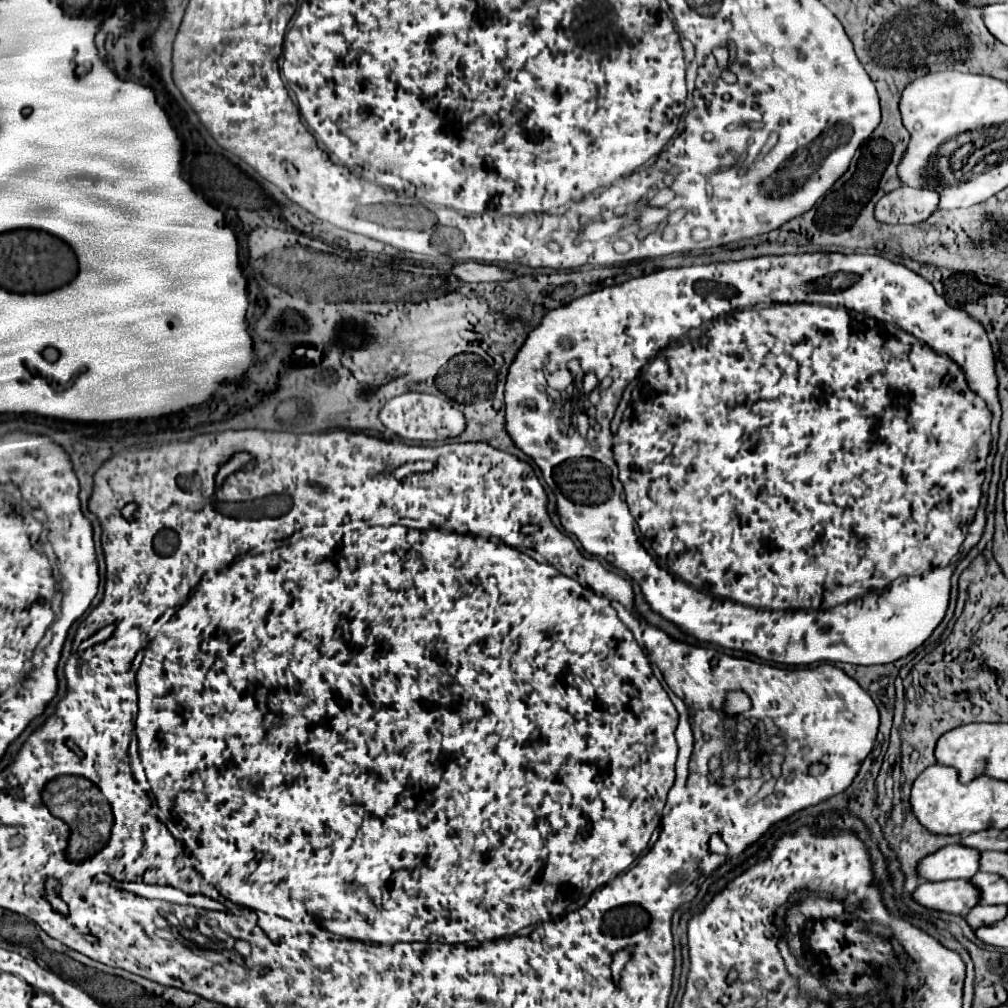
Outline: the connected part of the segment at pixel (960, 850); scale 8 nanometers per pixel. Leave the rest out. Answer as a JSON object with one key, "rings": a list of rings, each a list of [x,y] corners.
{"rings":[[[947,845],[919,863],[919,877],[927,881],[971,879],[979,871],[979,851],[965,845]]]}

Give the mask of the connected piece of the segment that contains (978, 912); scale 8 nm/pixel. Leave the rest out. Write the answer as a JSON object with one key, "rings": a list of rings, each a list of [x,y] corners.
{"rings":[[[979,903],[971,909],[971,913],[965,919],[973,929],[979,929],[983,925],[991,925],[995,921],[1001,921],[1003,917],[1007,917],[1007,905],[983,905],[983,903]]]}

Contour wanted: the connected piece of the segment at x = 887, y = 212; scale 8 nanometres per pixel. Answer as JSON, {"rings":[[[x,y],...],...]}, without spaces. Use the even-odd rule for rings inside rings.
{"rings":[[[899,187],[887,193],[875,207],[881,223],[921,223],[937,211],[939,193],[933,187]]]}

